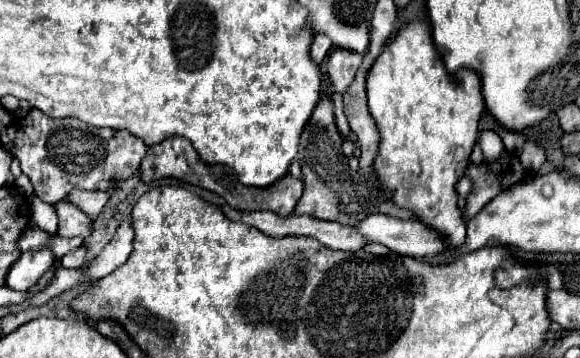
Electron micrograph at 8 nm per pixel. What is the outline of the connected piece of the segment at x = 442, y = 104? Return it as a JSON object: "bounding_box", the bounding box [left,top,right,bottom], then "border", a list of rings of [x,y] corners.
{"bounding_box":[367,18,485,244],"border":[[[415,18],[397,32],[393,42],[385,46],[371,66],[367,74],[367,98],[369,110],[381,134],[379,154],[375,158],[379,184],[393,192],[391,200],[395,206],[413,210],[419,220],[441,232],[449,244],[459,244],[465,236],[465,222],[461,220],[461,210],[457,208],[455,184],[465,172],[469,154],[477,142],[479,120],[485,110],[479,74],[475,70],[461,68],[455,76],[451,76],[433,44],[429,22]]]}

